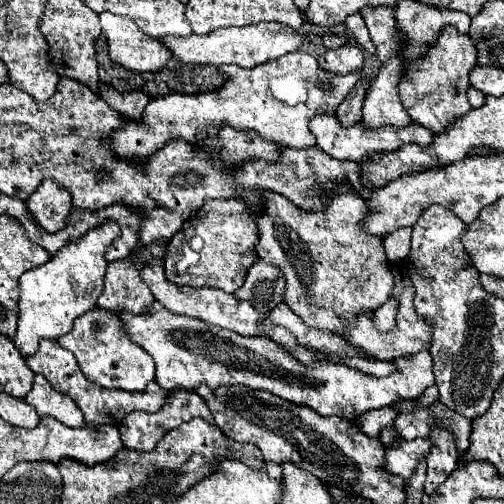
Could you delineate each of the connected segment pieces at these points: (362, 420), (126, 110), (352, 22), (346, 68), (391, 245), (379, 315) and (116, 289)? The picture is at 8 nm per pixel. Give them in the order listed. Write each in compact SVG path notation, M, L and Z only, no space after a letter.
M388 405L384 409L376 409L376 411L368 411L368 413L360 415L356 419L356 425L364 435L368 435L372 439L380 439L382 431L392 425L394 417L396 417L396 411L390 411L390 405Z
M100 83L98 87L98 95L118 113L130 117L130 119L142 119L142 111L148 105L150 97L140 93L140 91L132 91L132 93L118 93L110 83Z
M360 13L350 15L350 17L346 19L346 27L348 27L348 31L354 35L354 39L362 45L364 51L374 53L374 45L372 45L370 37L368 37L368 29L366 28L366 23Z
M346 45L342 49L326 51L318 57L318 65L324 71L330 71L334 75L348 75L354 71L360 71L362 61L364 61L364 55L356 45Z
M398 229L384 237L384 251L390 261L402 261L410 251L410 229Z
M390 297L382 307L378 307L378 309L372 313L372 323L374 323L374 327L376 327L380 333L392 331L392 329L396 327L398 307L400 307L400 303L398 303L394 297Z
M156 239L150 245L140 245L138 257L136 255L130 255L126 259L112 261L108 265L108 271L106 271L104 293L98 299L98 307L110 309L110 311L132 311L136 315L140 315L142 311L146 313L156 303L156 299L154 299L152 291L146 289L146 283L142 281L142 269L146 265L154 263L154 261L162 261L164 255L166 255L166 251L168 251L168 243L170 243L170 239Z

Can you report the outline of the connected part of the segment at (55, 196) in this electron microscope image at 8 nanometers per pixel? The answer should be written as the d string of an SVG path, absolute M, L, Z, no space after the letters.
M44 181L32 197L28 197L28 209L34 213L36 223L50 233L64 227L64 221L72 207L72 197L56 181Z

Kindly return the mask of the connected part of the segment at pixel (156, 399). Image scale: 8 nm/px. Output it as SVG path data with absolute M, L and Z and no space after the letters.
M42 339L38 351L34 355L26 357L26 365L34 373L44 375L56 391L60 391L64 395L70 395L76 401L76 405L80 407L80 411L84 413L84 419L86 419L88 425L116 425L126 415L130 415L134 411L156 413L156 411L160 411L160 407L164 407L164 403L170 395L154 379L148 383L148 387L144 391L120 391L120 389L100 387L100 385L88 381L84 377L84 373L78 369L78 363L76 363L74 355L70 351L66 351L64 347L60 347L58 341L52 341L52 339Z

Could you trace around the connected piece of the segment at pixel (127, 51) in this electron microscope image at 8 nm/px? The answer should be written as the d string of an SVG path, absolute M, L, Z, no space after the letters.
M104 11L104 13L100 13L100 25L102 25L102 33L108 39L110 57L116 63L128 67L130 71L160 71L164 67L176 67L178 65L174 55L168 51L168 47L162 41L144 35L144 31L140 31L140 27L132 19L116 17L114 13Z

